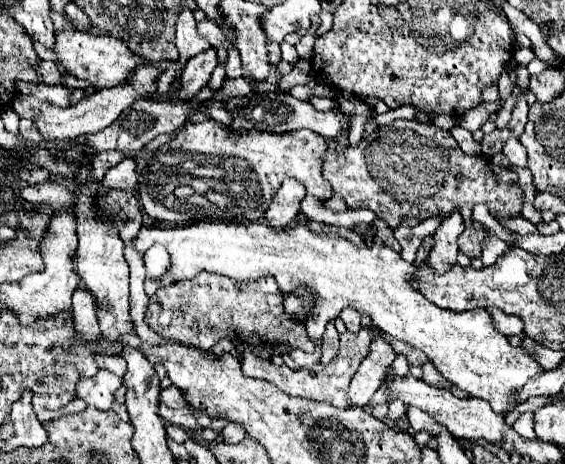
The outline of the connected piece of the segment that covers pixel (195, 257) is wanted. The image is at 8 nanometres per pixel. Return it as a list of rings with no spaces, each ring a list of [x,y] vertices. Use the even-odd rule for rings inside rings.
[[[200,219],[198,223],[192,223],[188,227],[176,227],[176,229],[160,229],[160,227],[142,227],[138,235],[132,239],[132,247],[138,253],[146,253],[154,243],[162,243],[170,253],[170,265],[168,273],[174,281],[190,279],[202,271],[224,275],[236,281],[254,281],[260,277],[272,275],[282,293],[290,295],[296,293],[300,285],[304,285],[310,295],[316,299],[316,305],[312,307],[312,313],[306,321],[306,329],[310,333],[324,331],[330,321],[340,317],[340,311],[346,307],[354,307],[360,315],[366,315],[372,319],[374,327],[384,331],[386,335],[392,335],[428,355],[432,365],[438,369],[438,373],[448,379],[458,389],[466,391],[470,397],[486,399],[490,407],[496,413],[504,413],[512,405],[512,391],[524,387],[524,383],[532,377],[536,377],[542,367],[536,363],[532,355],[528,355],[524,349],[516,349],[508,343],[508,339],[498,333],[492,327],[492,317],[484,309],[476,311],[448,311],[434,303],[430,303],[412,283],[410,277],[414,273],[414,265],[406,263],[400,253],[390,249],[388,245],[370,245],[358,249],[344,237],[338,237],[336,233],[316,233],[306,223],[290,225],[282,231],[272,229],[264,223],[220,221],[218,219]]]

